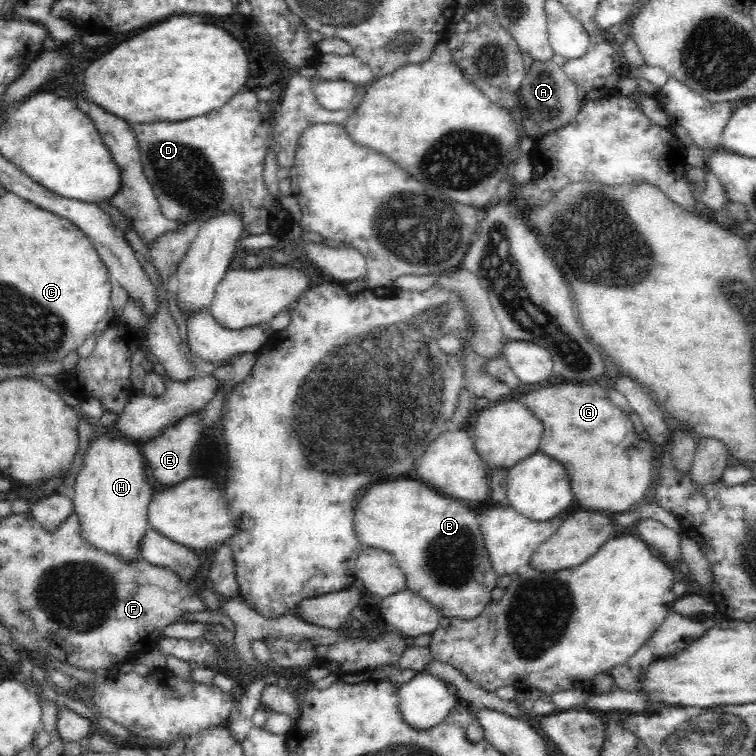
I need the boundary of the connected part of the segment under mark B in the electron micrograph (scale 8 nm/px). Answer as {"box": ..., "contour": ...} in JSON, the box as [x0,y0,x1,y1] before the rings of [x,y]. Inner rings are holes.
{"box":[352,480,499,620],"contour":[[[396,480],[396,482],[386,482],[386,484],[374,484],[372,488],[368,488],[368,492],[361,492],[352,512],[354,512],[354,531],[356,531],[356,537],[358,537],[363,547],[381,548],[392,554],[398,566],[401,568],[401,571],[404,573],[407,588],[414,594],[428,600],[428,603],[438,609],[442,616],[448,617],[449,619],[472,620],[486,608],[488,602],[491,602],[492,596],[490,594],[492,589],[497,586],[499,576],[498,573],[494,571],[494,567],[492,567],[488,549],[486,549],[486,545],[484,545],[484,535],[482,535],[482,531],[480,531],[478,514],[468,508],[465,502],[446,497],[420,480]]]}

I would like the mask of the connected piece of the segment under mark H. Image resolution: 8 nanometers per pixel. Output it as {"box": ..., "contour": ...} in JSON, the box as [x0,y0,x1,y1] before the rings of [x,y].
{"box":[69,435,156,563],"contour":[[[100,435],[89,440],[88,450],[83,460],[84,466],[78,472],[78,477],[69,494],[73,502],[73,511],[80,519],[80,535],[94,547],[126,559],[126,563],[142,559],[141,540],[150,528],[147,512],[156,485],[150,478],[151,474],[145,471],[148,465],[140,448],[132,441],[120,437]]]}

